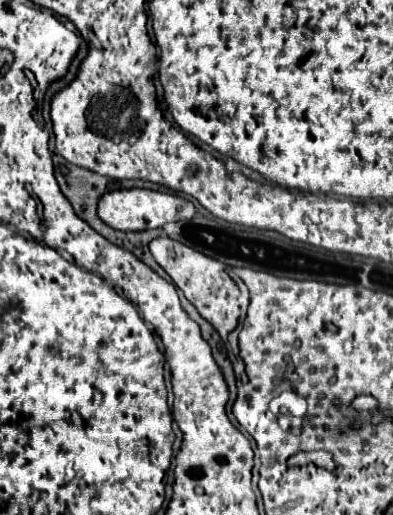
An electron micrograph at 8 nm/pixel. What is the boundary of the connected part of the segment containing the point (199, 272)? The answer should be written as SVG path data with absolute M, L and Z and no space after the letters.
M157 237L149 243L151 255L155 261L165 269L165 273L173 279L173 283L183 291L187 301L195 305L195 309L201 313L205 321L209 321L215 331L225 339L229 333L235 329L239 323L239 287L237 283L229 277L227 265L219 263L217 259L205 257L203 253L173 241L169 237Z

